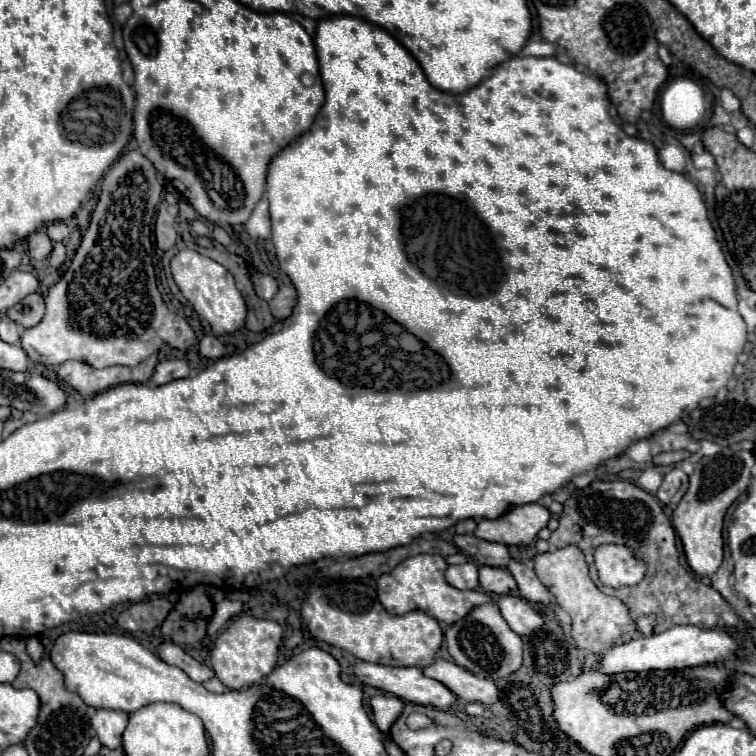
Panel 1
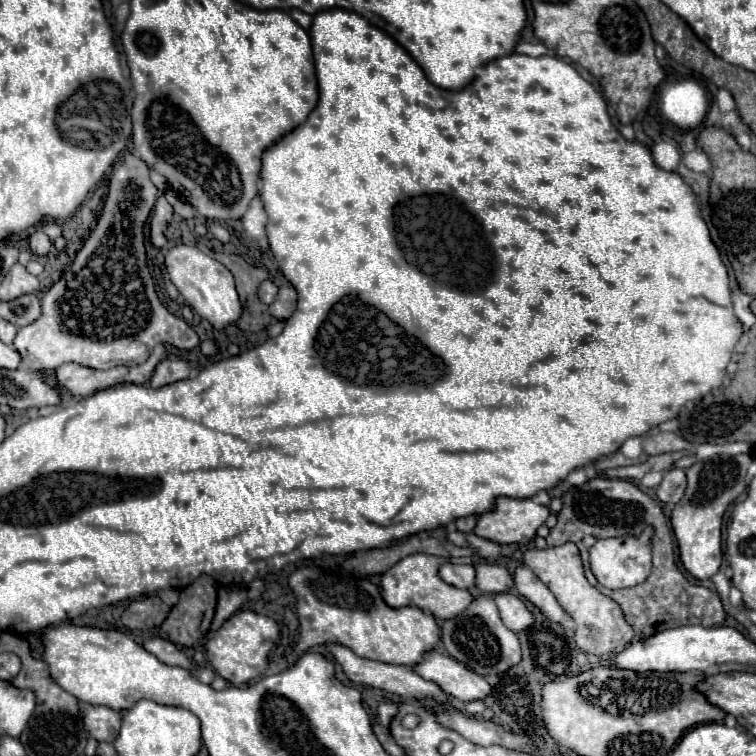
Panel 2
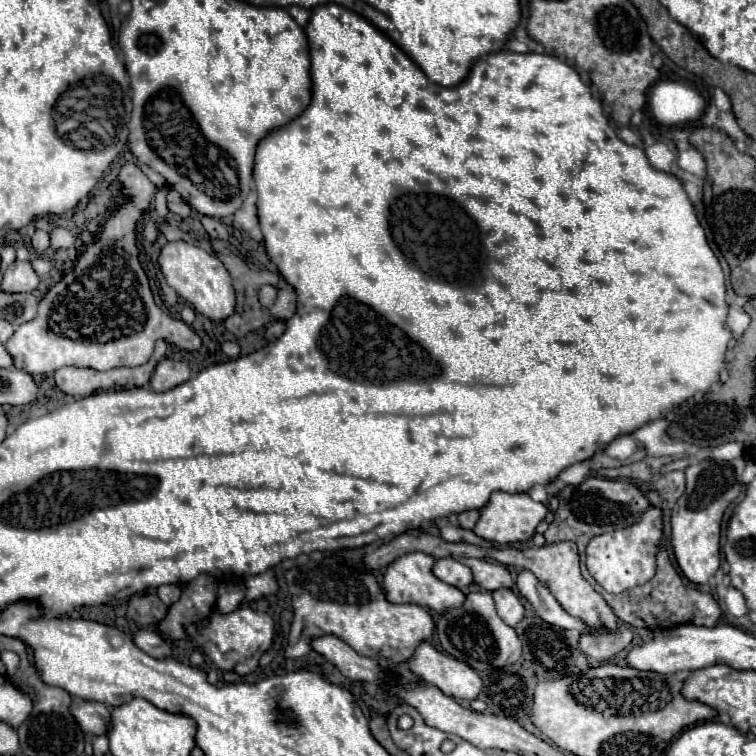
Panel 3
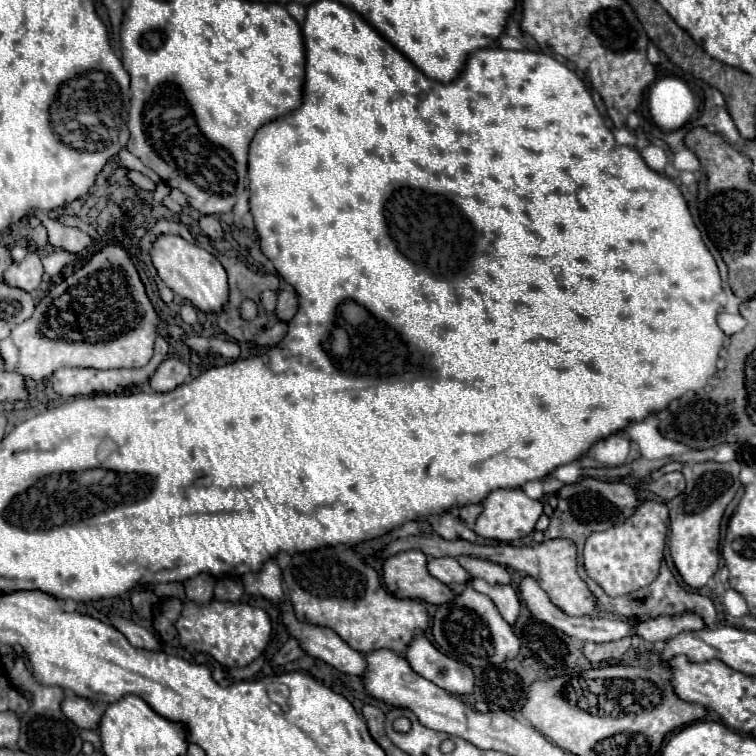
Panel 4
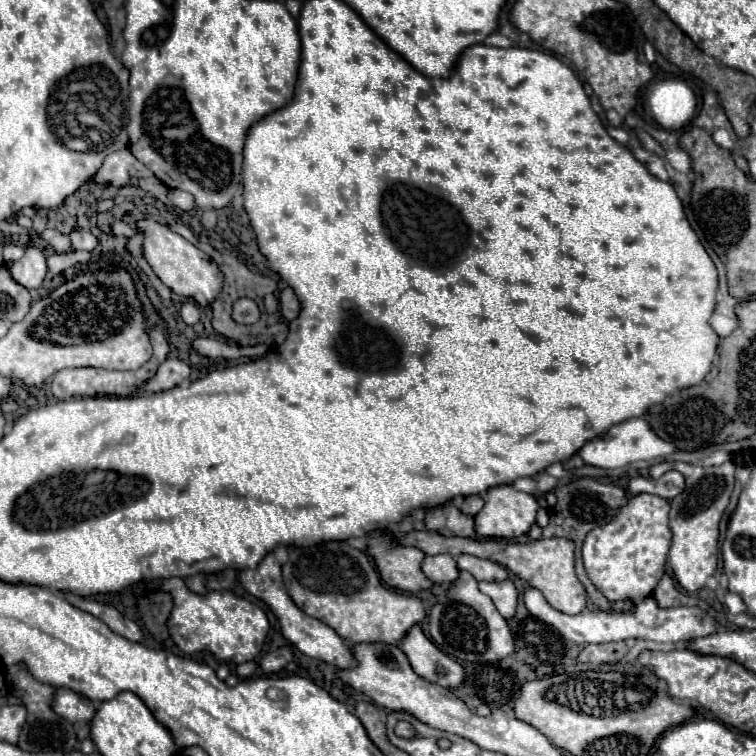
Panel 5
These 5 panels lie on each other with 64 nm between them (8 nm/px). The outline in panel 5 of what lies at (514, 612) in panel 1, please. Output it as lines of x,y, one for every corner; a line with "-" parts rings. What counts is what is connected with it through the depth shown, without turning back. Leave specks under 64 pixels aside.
504,580
504,582
480,582
480,590
492,598
494,606
498,608
498,612
504,618
512,618
516,612
516,588
512,584
512,580

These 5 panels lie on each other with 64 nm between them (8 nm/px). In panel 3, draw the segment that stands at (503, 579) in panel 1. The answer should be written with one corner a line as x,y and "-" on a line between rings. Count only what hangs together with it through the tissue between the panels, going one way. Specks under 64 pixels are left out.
460,558
460,562
472,570
474,582
482,590
492,592
498,588
512,586
512,576
510,576
510,572
506,572
506,566
502,566
502,564
490,564
486,560
478,560
478,558

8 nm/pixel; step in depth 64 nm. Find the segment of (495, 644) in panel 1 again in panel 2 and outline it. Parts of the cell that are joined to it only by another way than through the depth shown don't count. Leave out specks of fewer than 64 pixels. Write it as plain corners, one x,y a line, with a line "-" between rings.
486,594
476,596
474,602
462,614
450,620
444,620
440,630
442,630
442,642
446,652
458,662
472,668
476,674
482,674
482,676
502,674
510,666
520,662
520,640
516,632
508,630
502,624
492,596
486,596

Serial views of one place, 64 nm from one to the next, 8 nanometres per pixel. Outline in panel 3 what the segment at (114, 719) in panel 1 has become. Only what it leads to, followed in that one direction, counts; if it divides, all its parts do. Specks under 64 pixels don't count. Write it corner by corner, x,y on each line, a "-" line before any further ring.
74,700
70,704
70,714
74,714
78,726
82,726
82,730
86,734
96,734
102,736
108,732
108,724
110,724
110,708
106,708
100,702
88,702
88,700

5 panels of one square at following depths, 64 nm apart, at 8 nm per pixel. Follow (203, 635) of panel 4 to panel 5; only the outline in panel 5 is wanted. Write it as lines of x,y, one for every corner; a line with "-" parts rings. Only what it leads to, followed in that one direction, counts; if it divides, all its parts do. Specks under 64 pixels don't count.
170,578
162,584
162,590
172,594
174,608
166,620
170,638
184,654
194,652
212,652
216,658
242,664
254,660
262,650
262,642
270,630
268,618
262,608
248,602
242,596
236,596
230,590
194,594
186,588
182,578

